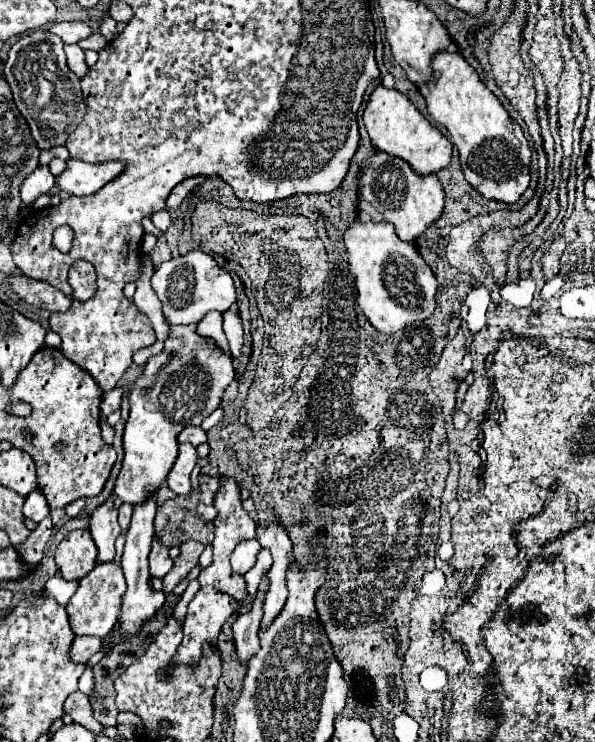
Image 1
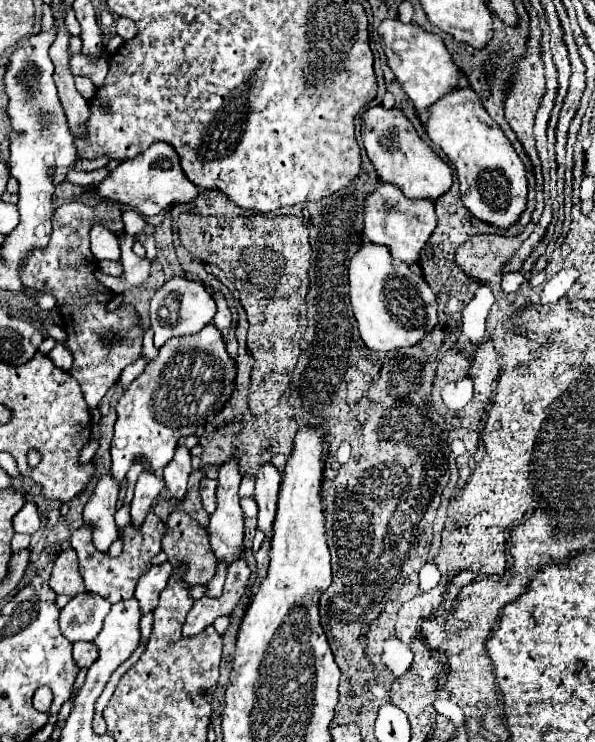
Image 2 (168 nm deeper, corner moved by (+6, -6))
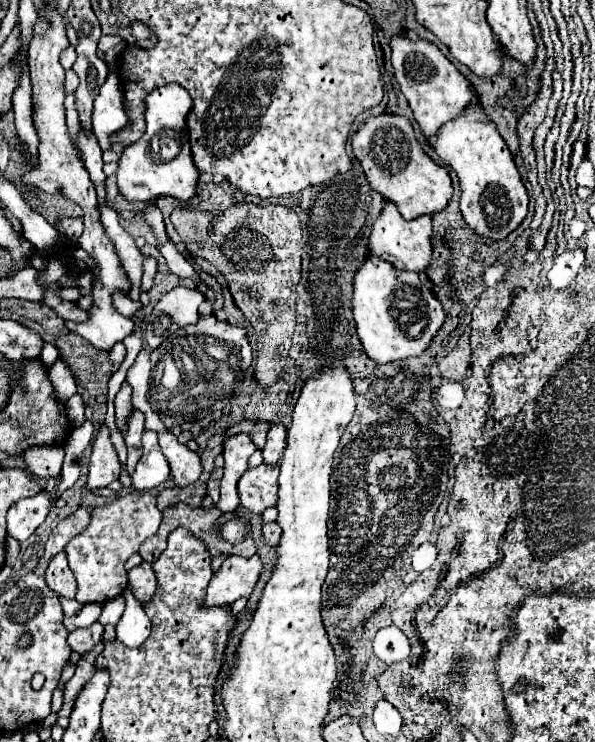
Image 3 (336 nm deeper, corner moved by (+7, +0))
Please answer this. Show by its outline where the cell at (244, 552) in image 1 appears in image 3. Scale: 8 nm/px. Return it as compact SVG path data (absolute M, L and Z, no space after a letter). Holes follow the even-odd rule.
M257 555L251 559L245 557L227 557L221 569L213 575L207 595L203 599L205 607L225 607L241 597L249 597L263 565Z

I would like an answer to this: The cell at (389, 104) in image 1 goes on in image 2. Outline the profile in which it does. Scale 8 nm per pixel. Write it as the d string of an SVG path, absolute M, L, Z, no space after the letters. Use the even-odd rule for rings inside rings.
M382 105L370 107L362 115L362 145L376 175L384 183L396 185L408 199L436 201L452 185L452 169L418 137L414 125L402 115L400 109L384 109Z

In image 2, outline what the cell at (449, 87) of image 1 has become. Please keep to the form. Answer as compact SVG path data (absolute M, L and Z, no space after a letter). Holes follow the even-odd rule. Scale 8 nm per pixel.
M472 89L448 93L428 109L426 133L456 167L464 207L482 223L510 229L526 207L526 169L498 123L482 107L480 97Z

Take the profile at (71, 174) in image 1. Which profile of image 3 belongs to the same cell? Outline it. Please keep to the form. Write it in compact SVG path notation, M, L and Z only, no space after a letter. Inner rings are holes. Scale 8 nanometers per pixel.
M163 85L147 95L145 135L129 145L117 167L117 187L125 201L155 201L163 195L191 199L195 195L199 173L191 159L191 147L185 129L185 117L191 109L191 97L181 85Z

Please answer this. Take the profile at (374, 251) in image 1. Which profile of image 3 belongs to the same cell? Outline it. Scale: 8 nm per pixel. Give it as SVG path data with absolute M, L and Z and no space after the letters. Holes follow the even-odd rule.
M367 257L355 273L351 303L363 349L377 363L423 353L445 319L439 299L421 283L417 273L399 271L389 261L373 257Z

